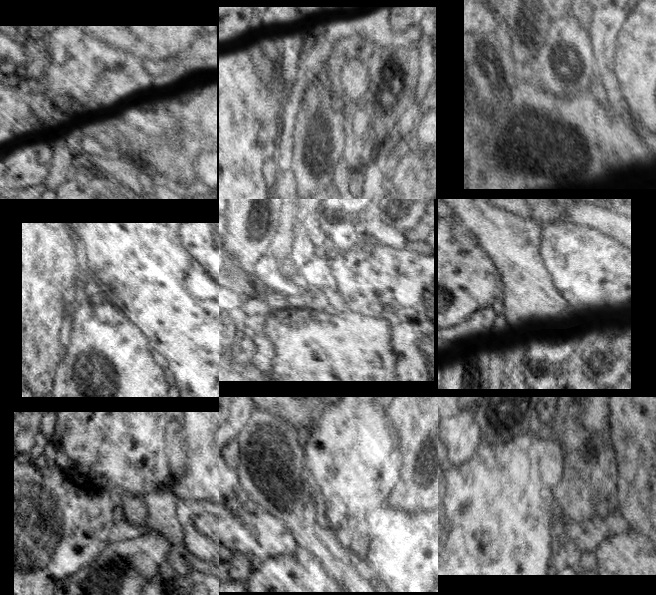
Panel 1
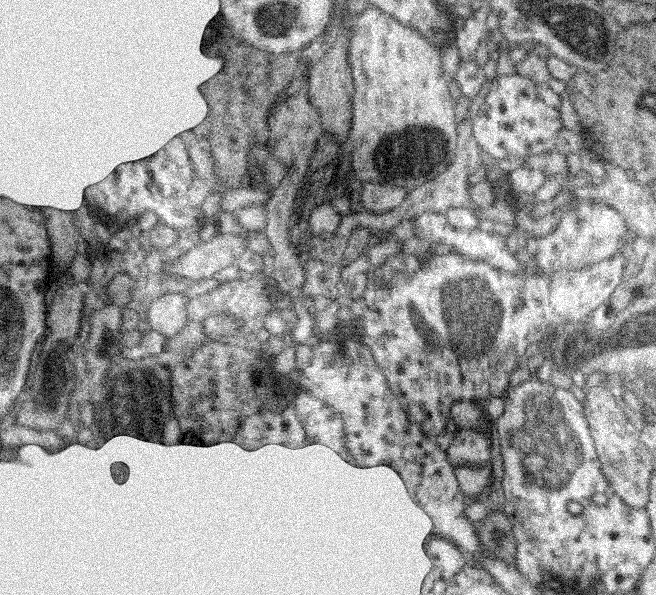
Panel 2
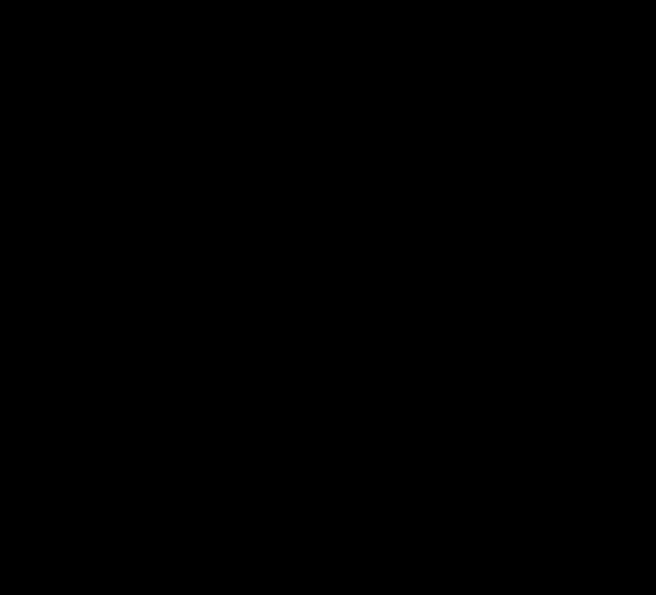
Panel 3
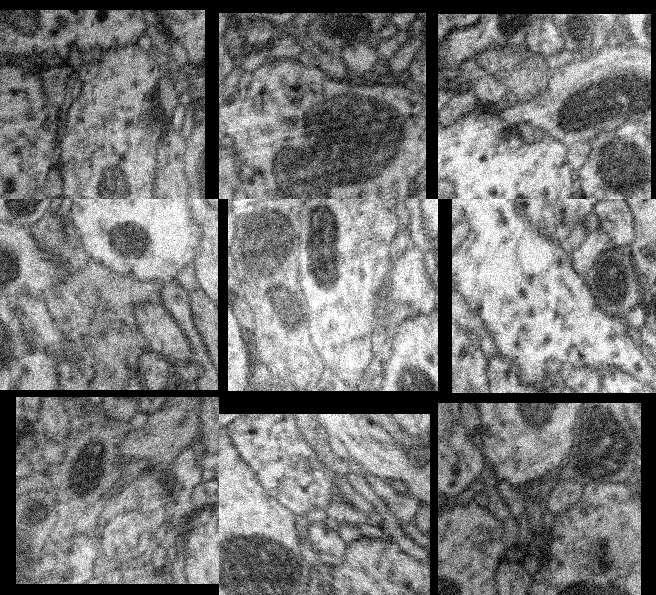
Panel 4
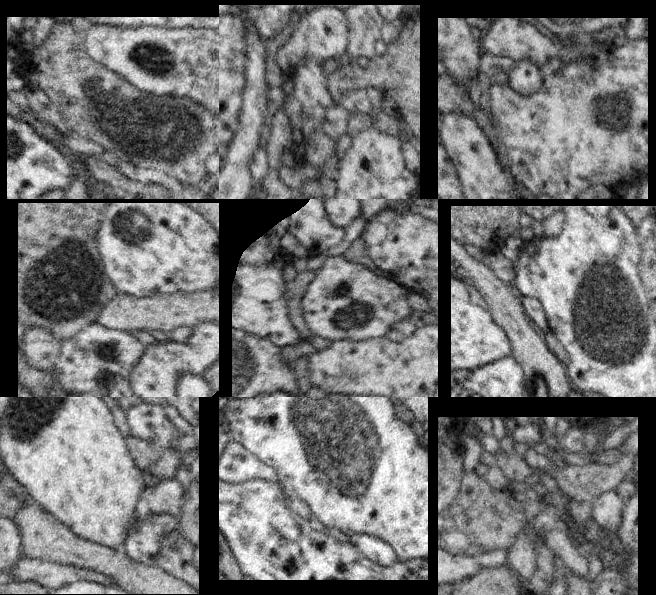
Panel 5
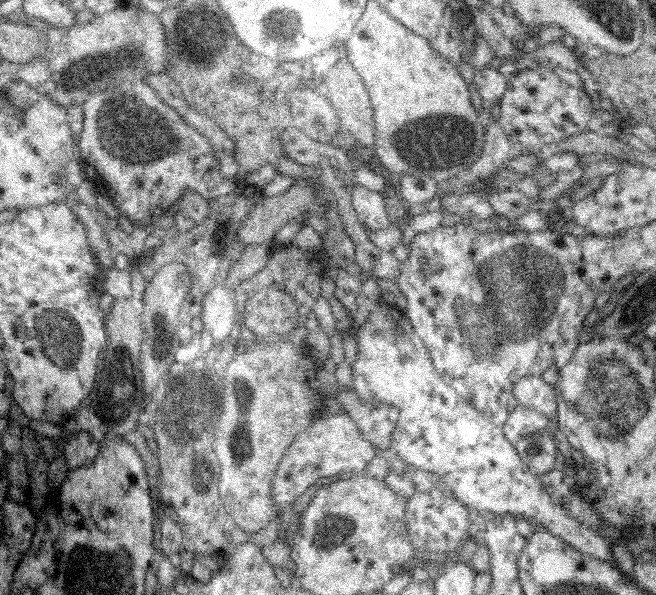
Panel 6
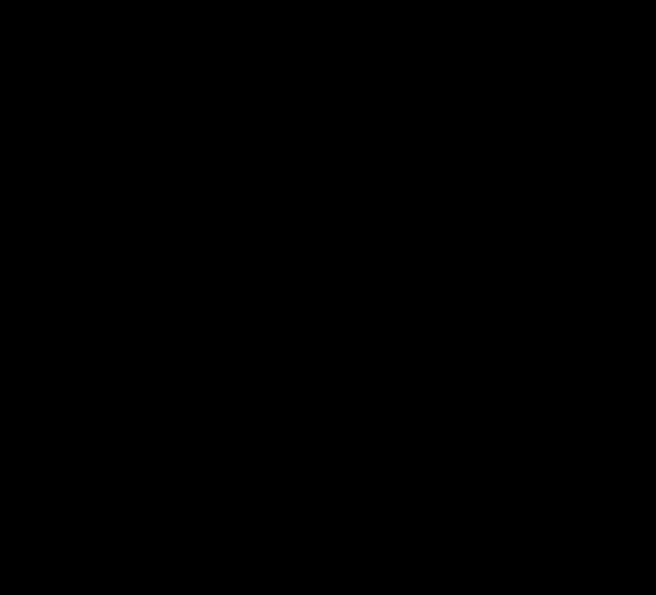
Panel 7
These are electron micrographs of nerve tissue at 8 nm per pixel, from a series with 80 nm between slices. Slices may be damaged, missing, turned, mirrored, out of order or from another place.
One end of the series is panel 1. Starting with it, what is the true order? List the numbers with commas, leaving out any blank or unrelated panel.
1, 4, 6, 2, 5

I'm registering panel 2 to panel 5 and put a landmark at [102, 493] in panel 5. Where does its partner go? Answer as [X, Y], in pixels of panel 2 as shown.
[396, 59]

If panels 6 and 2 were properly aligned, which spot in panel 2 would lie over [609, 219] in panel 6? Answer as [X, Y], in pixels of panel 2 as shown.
[554, 259]

